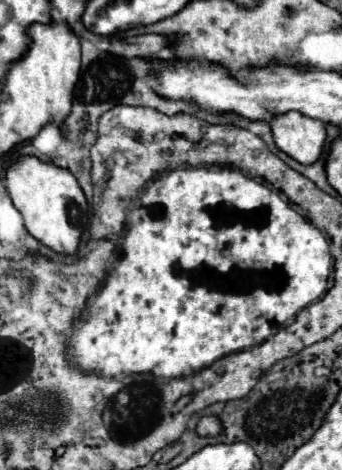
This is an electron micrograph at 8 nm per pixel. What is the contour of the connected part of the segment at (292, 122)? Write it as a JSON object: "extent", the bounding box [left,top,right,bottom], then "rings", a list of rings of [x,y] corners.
{"extent":[269,112,325,164],"rings":[[[289,112],[269,118],[273,138],[279,150],[289,154],[301,164],[313,164],[325,144],[325,124],[315,118],[305,118],[305,114]]]}

